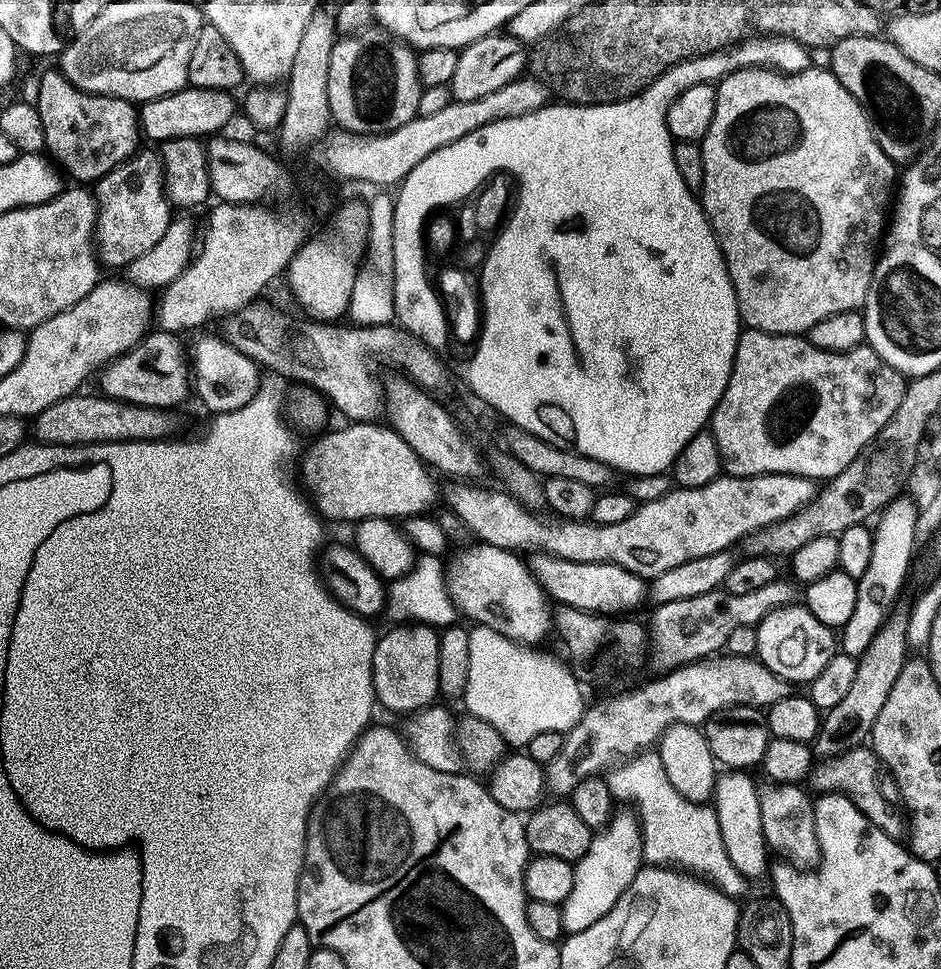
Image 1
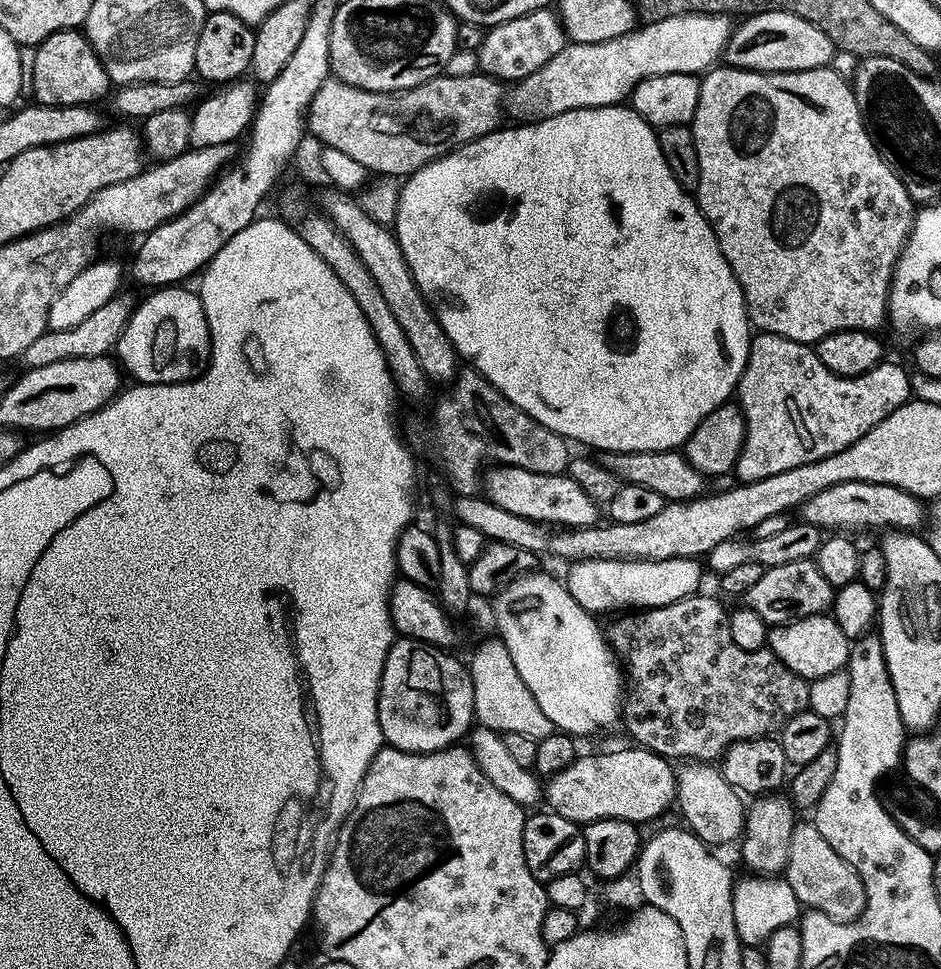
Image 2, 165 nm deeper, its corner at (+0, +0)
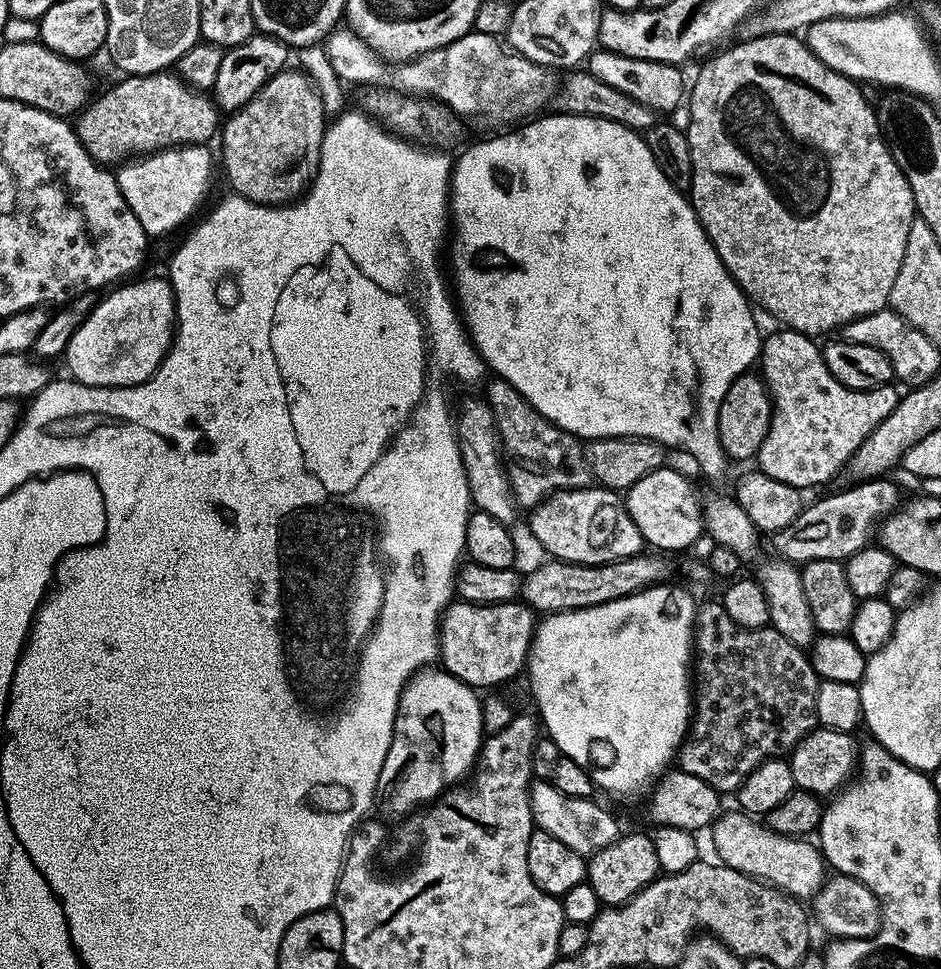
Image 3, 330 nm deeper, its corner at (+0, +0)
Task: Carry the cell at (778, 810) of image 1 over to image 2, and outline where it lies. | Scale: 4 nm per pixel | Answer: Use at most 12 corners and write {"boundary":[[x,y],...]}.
{"boundary":[[797,822],[782,876],[805,909],[843,924],[868,901],[860,875]]}

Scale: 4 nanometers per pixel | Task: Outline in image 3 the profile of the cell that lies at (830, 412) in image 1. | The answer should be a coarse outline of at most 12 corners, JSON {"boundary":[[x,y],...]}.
{"boundary":[[803,332],[763,337],[759,471],[799,490],[847,465],[895,387],[850,390]]}

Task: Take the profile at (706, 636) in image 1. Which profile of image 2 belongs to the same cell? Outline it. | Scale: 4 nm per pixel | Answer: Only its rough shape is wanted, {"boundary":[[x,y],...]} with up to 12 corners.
{"boundary":[[813,559],[770,567],[744,597],[767,627],[831,609]]}

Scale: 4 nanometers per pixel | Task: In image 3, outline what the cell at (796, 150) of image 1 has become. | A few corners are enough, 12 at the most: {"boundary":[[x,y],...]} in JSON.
{"boundary":[[803,39],[703,61],[690,199],[749,301],[889,307],[918,217]]}

